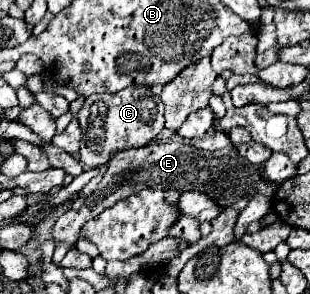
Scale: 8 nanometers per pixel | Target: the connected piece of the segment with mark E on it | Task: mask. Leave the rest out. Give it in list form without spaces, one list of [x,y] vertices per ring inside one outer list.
[[[170,141],[170,143],[150,143],[140,149],[124,149],[116,153],[110,163],[108,171],[104,173],[102,181],[94,189],[94,193],[84,201],[84,205],[74,211],[66,211],[54,225],[52,239],[56,243],[76,243],[80,237],[80,229],[92,219],[98,217],[104,209],[116,205],[118,201],[130,197],[132,193],[140,193],[142,189],[178,189],[178,191],[206,191],[210,199],[214,199],[222,207],[234,207],[236,211],[242,211],[248,201],[256,195],[268,195],[272,197],[276,191],[276,185],[264,183],[260,177],[260,171],[256,165],[250,165],[240,157],[236,147],[228,145],[228,149],[220,151],[204,151],[196,149],[192,145]]]

